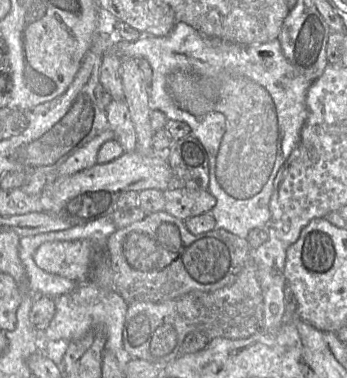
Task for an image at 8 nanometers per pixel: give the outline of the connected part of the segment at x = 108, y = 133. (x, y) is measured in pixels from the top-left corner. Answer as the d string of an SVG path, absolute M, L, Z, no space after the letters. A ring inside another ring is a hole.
M108 129L96 136L88 144L70 156L58 169L50 174L46 174L47 184L53 183L58 178L71 176L93 167L97 164L97 155L101 146L105 142L114 139L115 135L111 129Z

